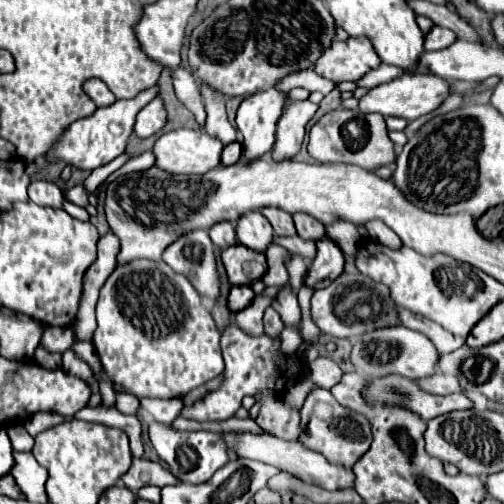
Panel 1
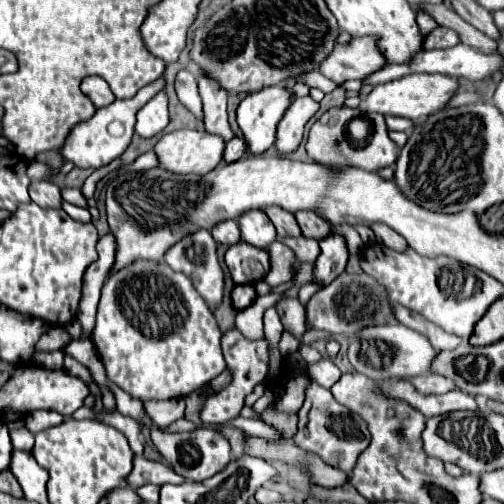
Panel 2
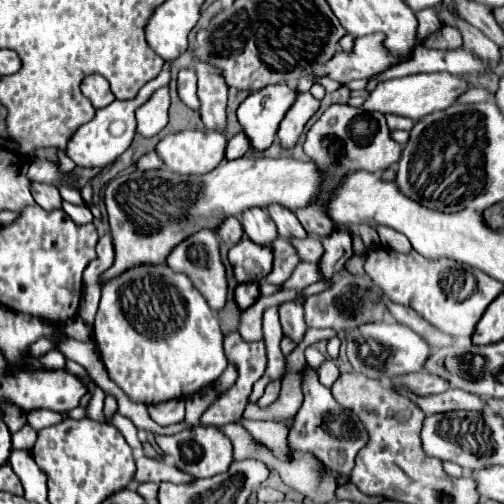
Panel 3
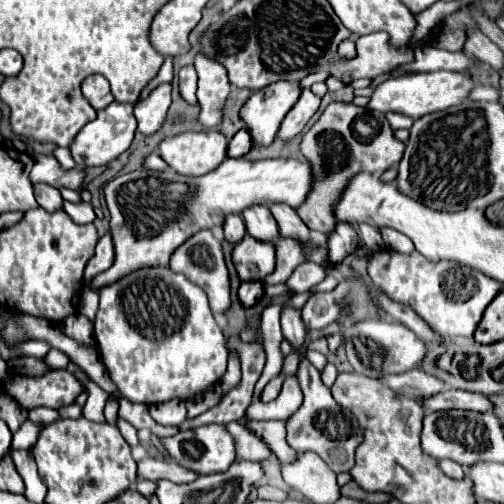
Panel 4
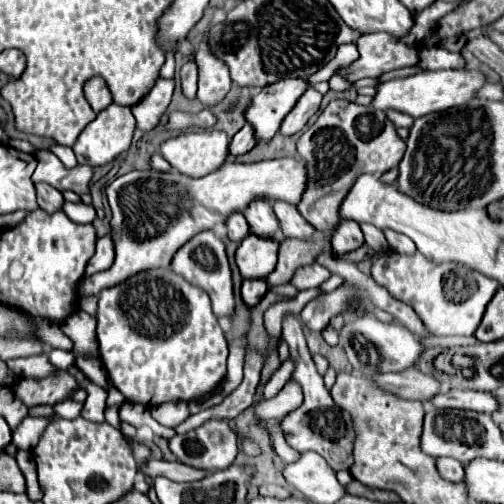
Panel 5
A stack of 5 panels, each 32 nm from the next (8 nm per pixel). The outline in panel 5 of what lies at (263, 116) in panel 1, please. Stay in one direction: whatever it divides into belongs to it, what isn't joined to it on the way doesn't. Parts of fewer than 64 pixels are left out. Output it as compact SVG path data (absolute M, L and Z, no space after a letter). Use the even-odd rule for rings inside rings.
M286 78L256 94L246 110L246 120L254 126L256 138L268 142L278 132L284 116L296 106L298 98L308 88L310 84L306 78Z

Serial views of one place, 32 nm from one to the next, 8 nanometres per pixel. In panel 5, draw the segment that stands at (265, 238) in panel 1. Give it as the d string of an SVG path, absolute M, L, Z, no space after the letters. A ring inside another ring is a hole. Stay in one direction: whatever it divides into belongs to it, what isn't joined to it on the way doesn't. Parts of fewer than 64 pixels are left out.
M258 196L252 204L244 210L244 216L250 224L250 232L256 236L276 236L278 234L278 218L272 210L272 200Z

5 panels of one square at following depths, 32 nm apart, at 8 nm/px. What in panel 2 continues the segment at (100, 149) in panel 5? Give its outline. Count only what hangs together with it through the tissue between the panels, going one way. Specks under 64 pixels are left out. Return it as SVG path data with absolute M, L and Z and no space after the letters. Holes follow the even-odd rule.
M160 76L158 80L154 80L152 84L144 86L136 98L130 100L114 100L110 106L96 110L96 114L86 120L80 122L76 128L72 128L72 132L68 134L68 140L64 142L64 148L60 150L62 158L72 160L78 168L100 168L110 164L112 160L116 160L130 144L132 134L134 134L134 124L136 124L136 112L156 94L164 88L166 78Z

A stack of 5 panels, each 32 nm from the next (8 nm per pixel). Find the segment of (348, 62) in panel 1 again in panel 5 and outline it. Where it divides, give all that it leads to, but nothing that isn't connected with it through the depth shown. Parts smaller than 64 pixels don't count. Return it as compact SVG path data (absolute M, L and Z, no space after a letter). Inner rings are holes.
M372 32L364 34L358 40L360 58L350 64L348 68L340 70L346 80L360 80L366 76L380 76L384 72L414 66L418 64L418 50L414 46L406 46L404 42L396 40L388 32Z

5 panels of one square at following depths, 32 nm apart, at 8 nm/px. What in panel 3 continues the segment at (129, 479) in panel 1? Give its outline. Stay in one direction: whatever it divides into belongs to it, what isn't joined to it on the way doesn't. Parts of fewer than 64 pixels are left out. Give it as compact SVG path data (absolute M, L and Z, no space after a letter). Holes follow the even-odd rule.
M140 458L136 460L136 482L174 482L174 484L184 484L190 482L192 476L178 470L174 464L166 464L162 460L154 460L154 458Z

